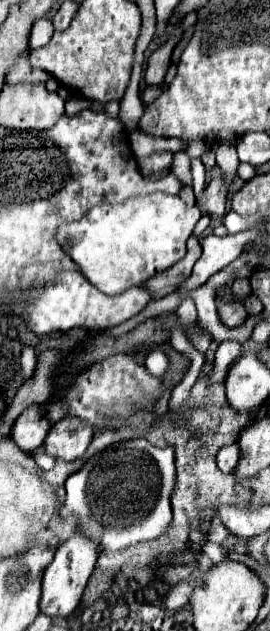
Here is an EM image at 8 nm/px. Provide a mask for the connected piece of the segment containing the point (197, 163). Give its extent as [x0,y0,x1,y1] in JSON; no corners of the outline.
[190,158,204,196]

